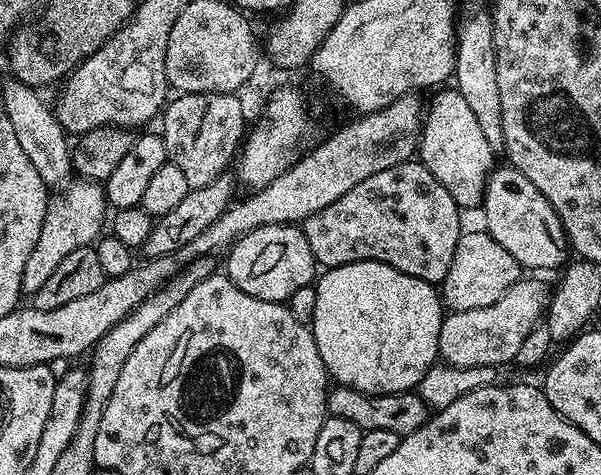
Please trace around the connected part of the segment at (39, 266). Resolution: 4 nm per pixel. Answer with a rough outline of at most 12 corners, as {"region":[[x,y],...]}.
{"region":[[97,181],[53,195],[26,258],[21,293],[42,290],[58,262],[105,231]]}

